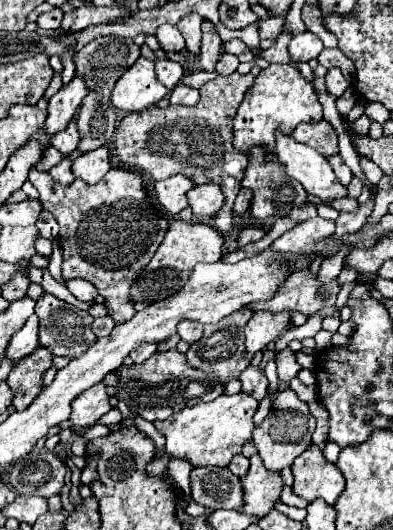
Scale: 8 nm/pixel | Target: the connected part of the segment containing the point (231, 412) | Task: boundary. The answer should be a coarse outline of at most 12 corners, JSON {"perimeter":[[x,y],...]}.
{"perimeter":[[175,348],[119,368],[115,396],[167,438],[169,456],[227,466],[259,400]]}

